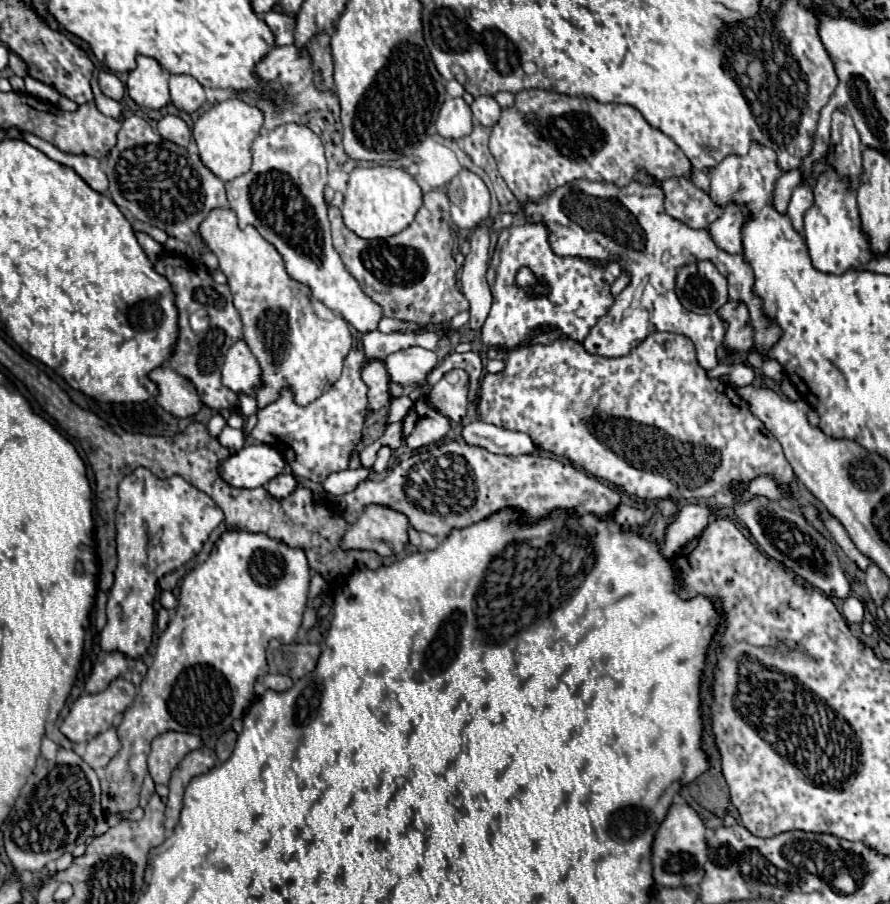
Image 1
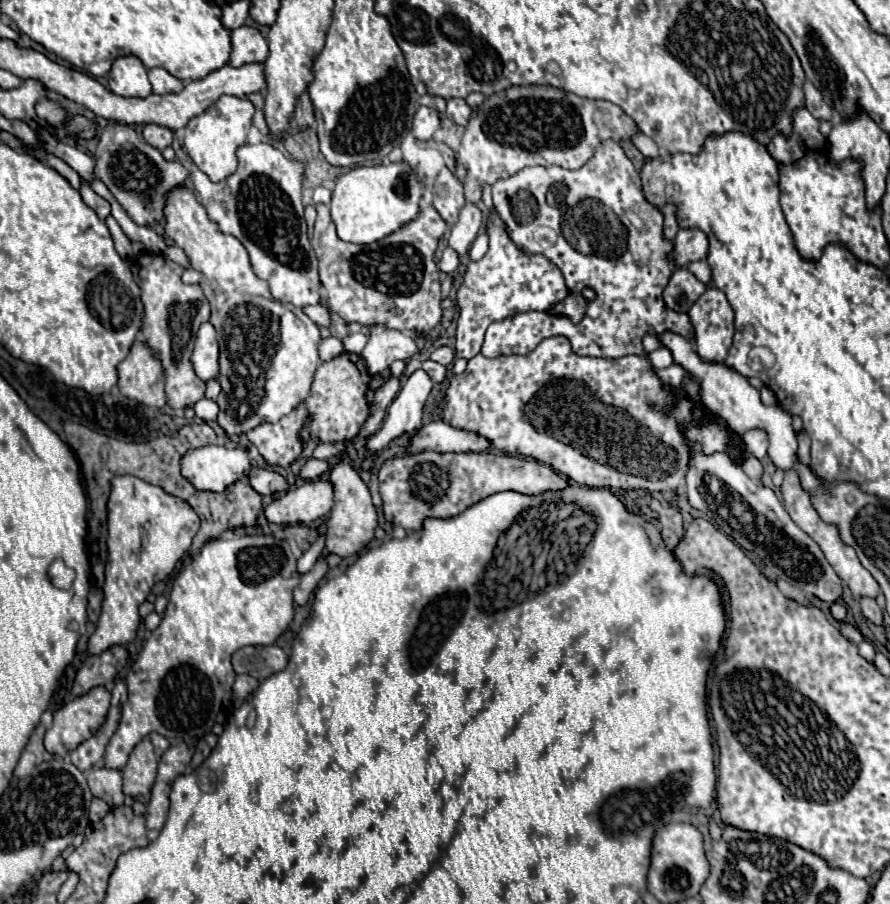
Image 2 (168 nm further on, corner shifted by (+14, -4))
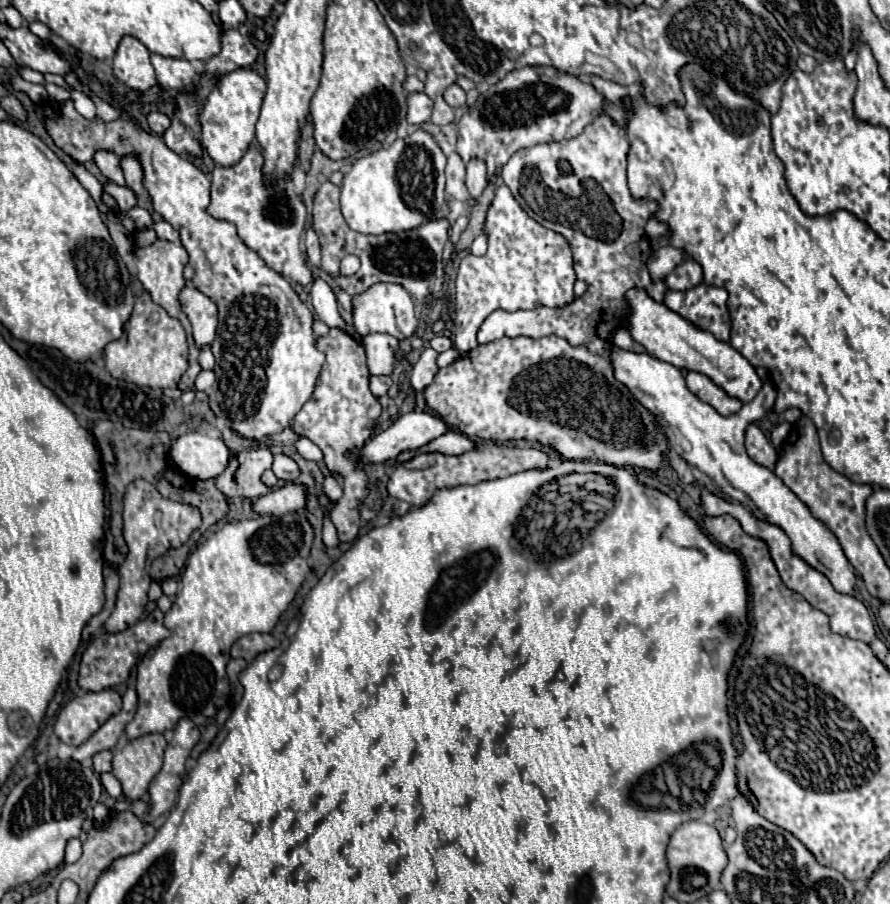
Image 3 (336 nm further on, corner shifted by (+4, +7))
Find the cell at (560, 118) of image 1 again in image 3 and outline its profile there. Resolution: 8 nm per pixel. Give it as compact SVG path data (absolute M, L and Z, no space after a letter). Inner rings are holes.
M526 66L520 70L512 70L502 78L498 84L490 86L486 92L478 96L474 106L462 116L462 126L458 124L458 144L456 152L468 164L472 158L480 158L488 166L488 180L496 178L504 164L510 160L512 154L524 148L532 148L536 144L560 142L576 138L584 132L588 124L592 124L600 114L604 114L604 96L586 80L576 76L564 74L552 66Z

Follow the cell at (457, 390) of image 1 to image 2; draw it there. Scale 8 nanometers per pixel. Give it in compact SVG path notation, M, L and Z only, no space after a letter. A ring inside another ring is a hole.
M430 359L422 361L422 369L432 377L434 383L442 383L446 379L446 367L436 363L436 361L430 361Z

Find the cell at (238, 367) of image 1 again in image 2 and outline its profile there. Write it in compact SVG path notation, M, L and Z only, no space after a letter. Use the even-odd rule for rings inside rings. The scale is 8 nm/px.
M202 323L192 349L192 367L202 381L218 377L218 341L212 323Z

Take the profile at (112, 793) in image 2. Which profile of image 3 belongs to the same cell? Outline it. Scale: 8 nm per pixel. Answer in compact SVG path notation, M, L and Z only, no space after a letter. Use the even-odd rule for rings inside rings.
M110 750L98 752L98 754L94 756L94 770L96 770L98 774L102 774L102 772L112 772L112 758L114 758L114 754L112 754Z

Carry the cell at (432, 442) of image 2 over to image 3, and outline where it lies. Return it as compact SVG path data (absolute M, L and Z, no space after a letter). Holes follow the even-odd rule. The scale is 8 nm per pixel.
M414 410L410 414L402 414L388 430L370 438L362 448L362 464L378 464L396 458L406 450L418 450L426 446L430 440L446 434L450 424L434 412Z

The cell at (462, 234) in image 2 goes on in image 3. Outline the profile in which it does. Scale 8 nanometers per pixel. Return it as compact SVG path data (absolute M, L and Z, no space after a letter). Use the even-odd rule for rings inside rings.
M470 160L470 164L466 166L466 188L470 192L468 204L470 208L474 208L486 188L486 164L482 164L482 160Z

